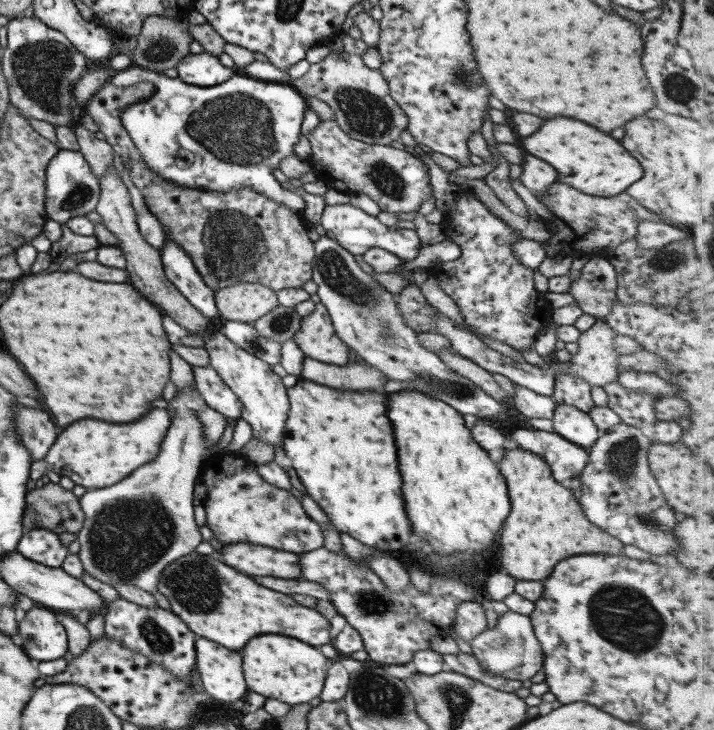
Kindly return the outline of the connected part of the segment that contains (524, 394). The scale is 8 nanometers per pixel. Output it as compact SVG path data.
M514 384L514 392L509 404L527 419L550 419L556 406L551 397L535 394L532 390L518 384Z

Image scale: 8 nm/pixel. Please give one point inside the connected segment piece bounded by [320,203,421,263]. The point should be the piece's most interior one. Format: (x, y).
(354, 230)

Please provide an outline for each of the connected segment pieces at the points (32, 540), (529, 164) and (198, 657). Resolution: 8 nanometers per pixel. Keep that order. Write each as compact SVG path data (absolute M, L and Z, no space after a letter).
M45 528L24 531L16 544L16 551L29 560L49 567L59 567L68 553L58 536Z
M523 152L521 174L518 180L528 188L529 192L541 203L541 198L545 196L545 190L551 182L555 182L557 172L545 164L543 160L529 156L527 152Z
M196 637L195 668L203 690L221 702L233 702L243 697L245 682L241 674L241 656L206 638Z

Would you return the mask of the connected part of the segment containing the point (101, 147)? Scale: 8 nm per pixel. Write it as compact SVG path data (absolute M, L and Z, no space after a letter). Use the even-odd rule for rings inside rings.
M81 125L74 129L74 137L78 144L78 151L99 180L113 162L111 145L103 139L97 139L94 132L90 132Z

